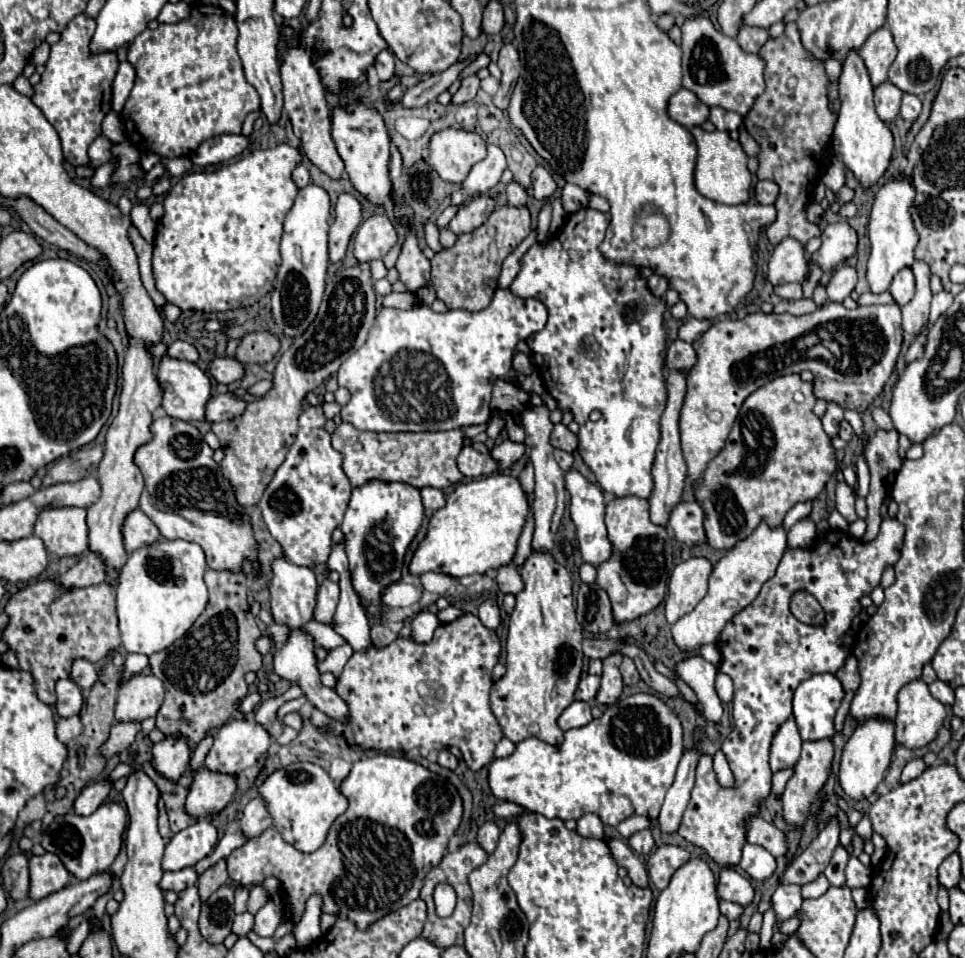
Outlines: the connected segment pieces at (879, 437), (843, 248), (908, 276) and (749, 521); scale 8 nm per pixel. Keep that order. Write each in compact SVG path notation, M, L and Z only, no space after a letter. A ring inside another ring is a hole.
M878 430L876 436L866 444L864 456L870 466L870 494L866 496L868 518L866 518L866 534L862 536L862 540L870 542L876 538L882 522L880 506L894 484L896 472L902 466L902 460L898 456L898 432Z
M848 222L828 224L822 230L820 238L822 238L822 246L810 258L812 258L812 264L820 266L820 270L822 270L820 284L826 286L832 278L832 270L840 262L844 262L856 254L858 238L856 238L856 230Z
M904 268L900 270L896 276L894 276L894 282L890 286L890 294L894 296L894 300L898 302L898 306L904 306L912 300L914 296L914 274L910 268Z
M798 374L774 378L744 400L724 450L708 464L694 492L696 502L704 510L704 528L712 548L734 548L736 542L748 538L760 522L778 528L794 504L816 500L824 490L838 462L830 436L822 430L820 418L812 412L814 404L812 384L804 382ZM794 392L802 392L804 402L794 402Z

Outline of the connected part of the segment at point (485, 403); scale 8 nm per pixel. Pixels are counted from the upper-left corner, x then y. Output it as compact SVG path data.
M498 288L492 304L480 312L448 310L438 314L424 304L416 304L410 310L382 308L376 314L366 344L338 370L338 384L350 392L350 402L340 410L342 422L362 432L436 432L486 424L492 416L492 384L512 368L516 344L536 330L542 330L546 320L548 312L544 304L532 298L520 298L508 288Z

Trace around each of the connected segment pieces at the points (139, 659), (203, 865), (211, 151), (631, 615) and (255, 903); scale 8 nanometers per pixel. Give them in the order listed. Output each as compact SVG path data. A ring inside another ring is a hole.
M128 654L124 680L128 680L134 674L140 674L144 668L148 668L148 656L146 654Z
M228 830L228 832L222 836L222 840L216 844L214 852L212 852L210 856L200 860L194 866L194 870L196 870L198 875L201 875L204 870L207 870L210 866L216 864L218 860L226 858L234 848L242 846L244 842L246 842L246 836L244 836L244 834L240 834L240 832L230 832L230 830Z
M222 134L216 138L210 138L200 144L200 148L194 152L194 166L206 168L206 166L216 166L224 164L238 154L244 152L248 146L248 138L242 134Z
M638 496L614 498L606 506L606 528L608 540L612 542L612 556L598 564L596 582L610 596L614 622L624 624L652 612L664 600L668 578L674 568L672 538L666 528L650 522L648 500Z
M252 886L252 888L250 888L250 898L248 898L248 912L256 914L266 902L268 902L266 890L260 888L260 886Z

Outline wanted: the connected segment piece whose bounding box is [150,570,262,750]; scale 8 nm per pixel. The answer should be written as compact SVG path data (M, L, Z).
M206 570L204 582L208 586L210 600L204 608L204 612L198 616L198 620L192 624L190 632L176 640L172 648L166 648L162 652L156 652L150 656L150 672L164 682L166 688L166 700L162 708L156 714L156 728L164 732L166 736L184 736L188 740L190 750L202 742L212 728L220 728L230 720L240 700L248 694L248 684L244 680L246 672L258 672L262 666L262 656L254 648L256 638L260 636L260 628L256 626L256 620L250 612L248 604L248 588L246 578L242 572L224 572L224 570Z

